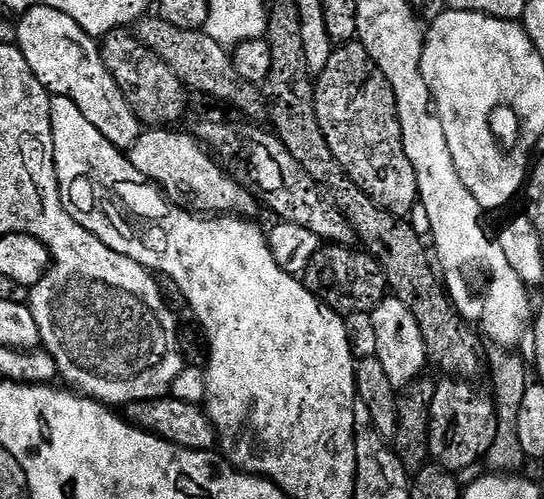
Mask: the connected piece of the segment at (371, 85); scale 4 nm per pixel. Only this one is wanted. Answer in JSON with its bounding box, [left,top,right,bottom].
[314,40,419,218]

